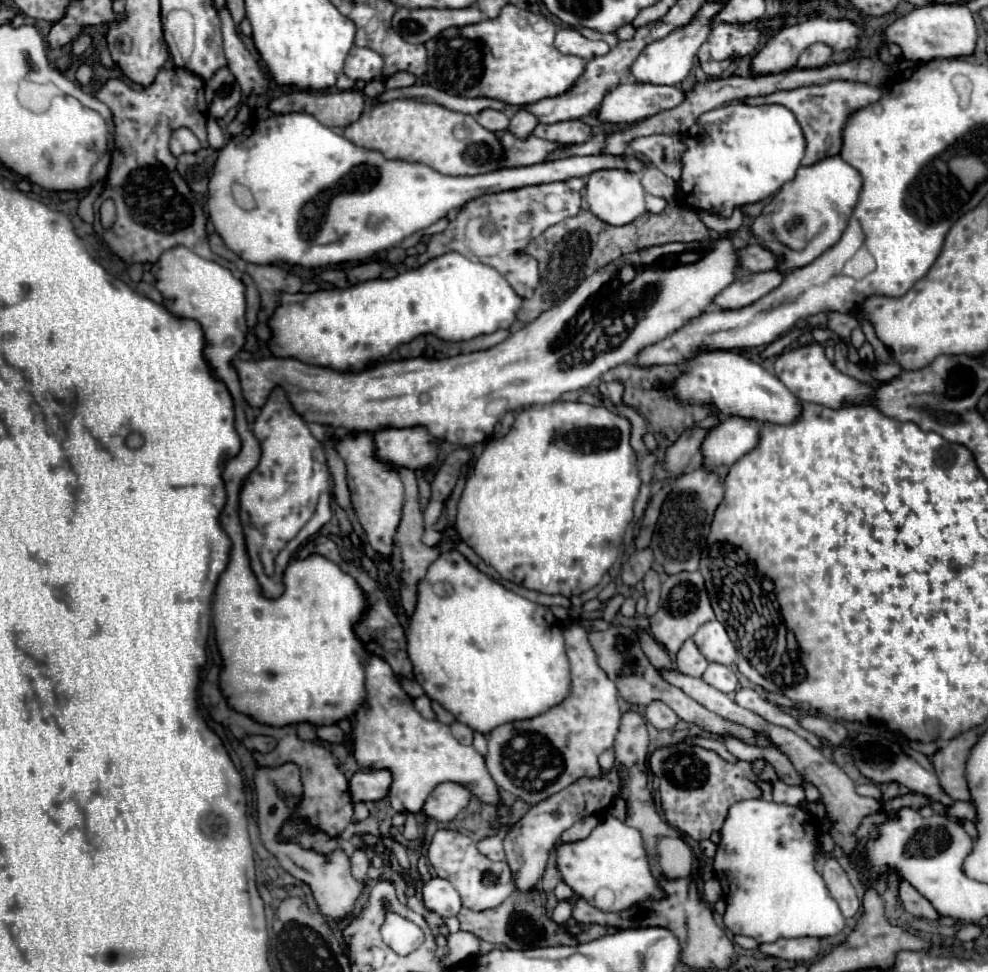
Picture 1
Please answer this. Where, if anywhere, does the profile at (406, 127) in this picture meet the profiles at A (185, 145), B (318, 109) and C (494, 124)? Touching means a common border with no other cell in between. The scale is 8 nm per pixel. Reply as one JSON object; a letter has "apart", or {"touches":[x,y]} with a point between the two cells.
{"A":"apart","B":{"touches":[355,120]},"C":{"touches":[484,127]}}

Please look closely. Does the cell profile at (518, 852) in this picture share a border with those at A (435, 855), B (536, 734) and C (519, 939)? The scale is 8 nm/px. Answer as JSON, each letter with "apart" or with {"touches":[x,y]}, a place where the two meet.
{"A":{"touches":[511,872]},"B":{"touches":[566,787]},"C":{"touches":[524,890]}}

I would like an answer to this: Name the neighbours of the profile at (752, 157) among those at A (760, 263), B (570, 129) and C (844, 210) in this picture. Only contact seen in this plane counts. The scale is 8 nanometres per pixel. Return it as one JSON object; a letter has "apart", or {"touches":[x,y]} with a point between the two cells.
{"A":"apart","B":"apart","C":{"touches":[784,183]}}

